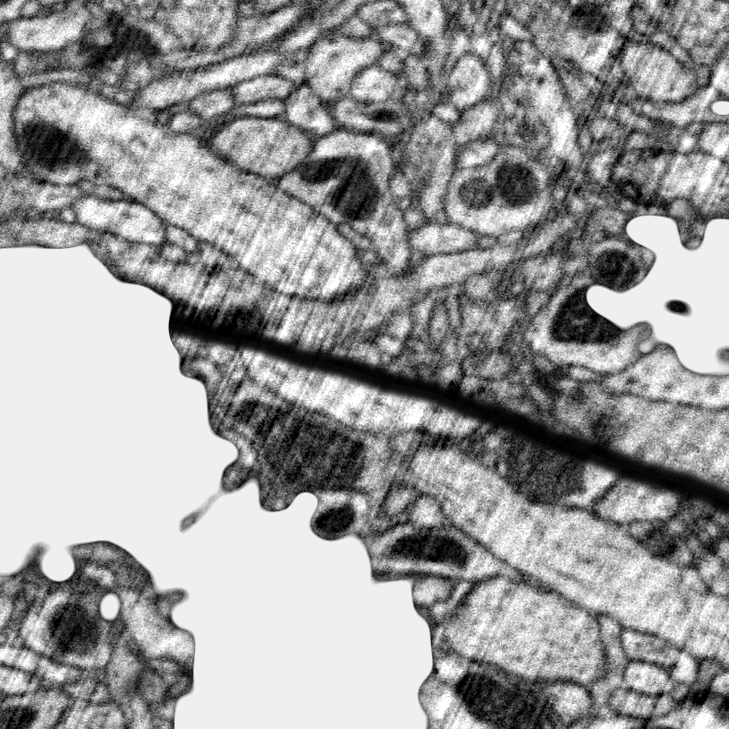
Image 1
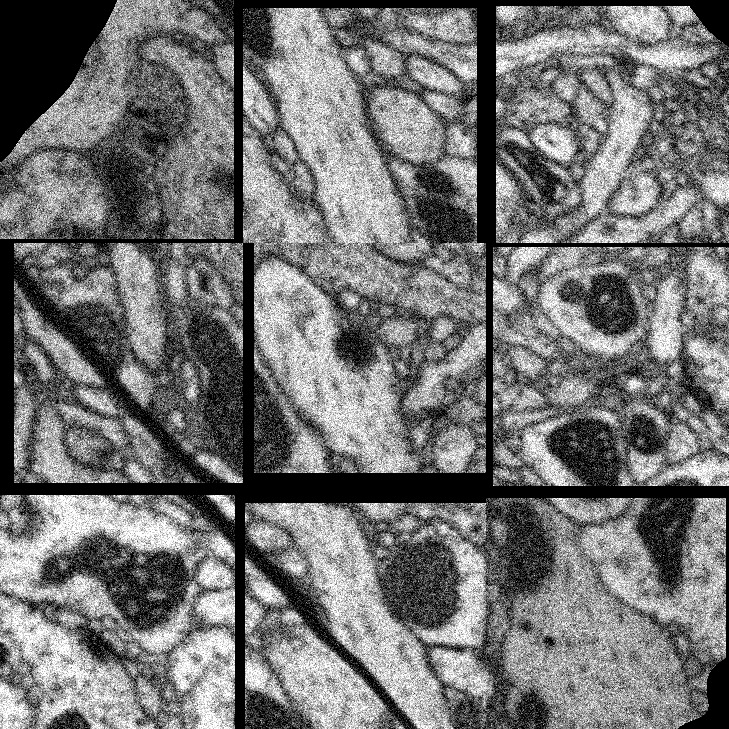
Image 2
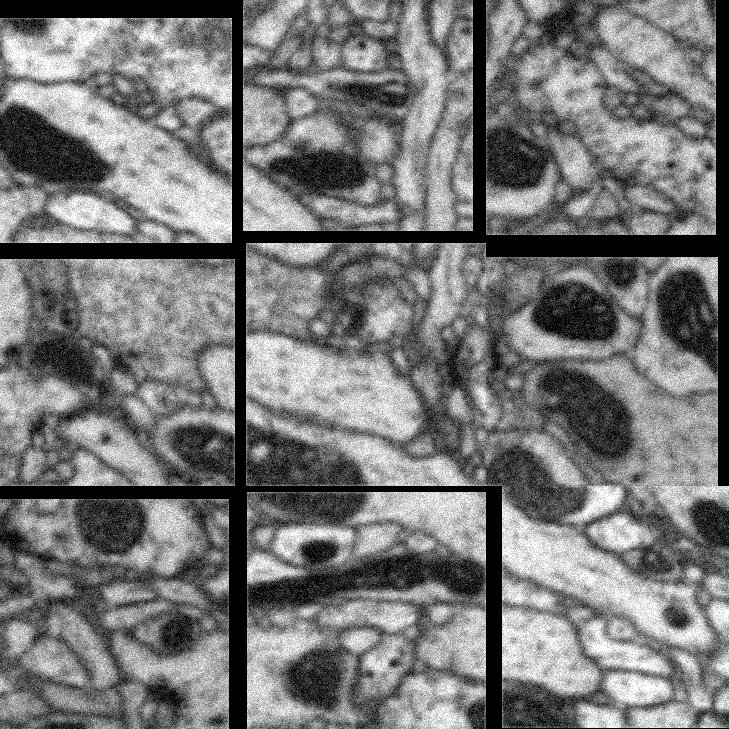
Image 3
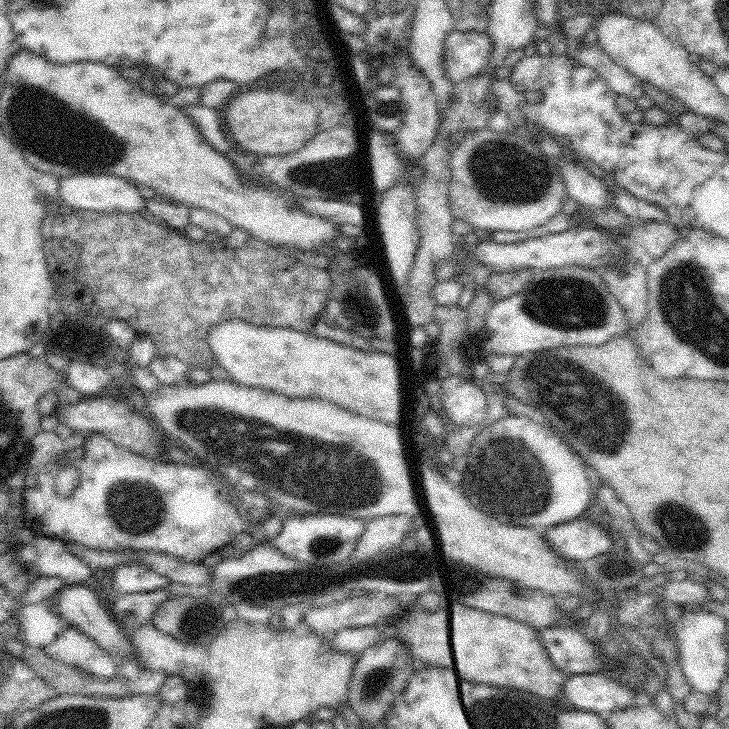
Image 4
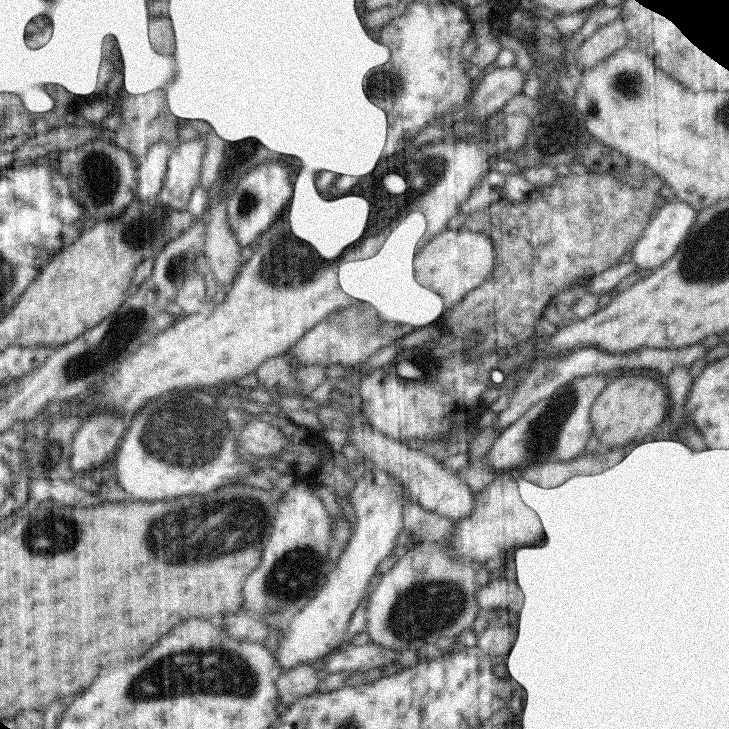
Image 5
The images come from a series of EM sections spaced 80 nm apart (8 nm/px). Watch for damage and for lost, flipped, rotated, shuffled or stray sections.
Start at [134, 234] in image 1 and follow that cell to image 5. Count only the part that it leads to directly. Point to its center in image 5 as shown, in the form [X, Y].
[669, 226]

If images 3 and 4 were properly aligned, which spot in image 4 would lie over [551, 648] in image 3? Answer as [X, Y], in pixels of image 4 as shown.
[526, 651]

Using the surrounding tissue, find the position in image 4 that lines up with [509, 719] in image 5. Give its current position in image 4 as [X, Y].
[559, 43]

